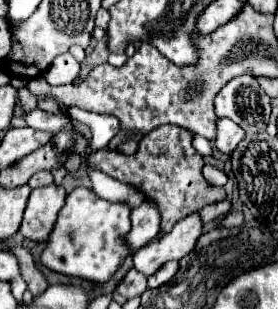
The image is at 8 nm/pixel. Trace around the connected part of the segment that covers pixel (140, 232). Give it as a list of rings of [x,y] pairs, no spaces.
[[[143,201],[131,213],[131,233],[127,235],[127,243],[135,249],[151,243],[161,231],[161,213],[153,201]]]

